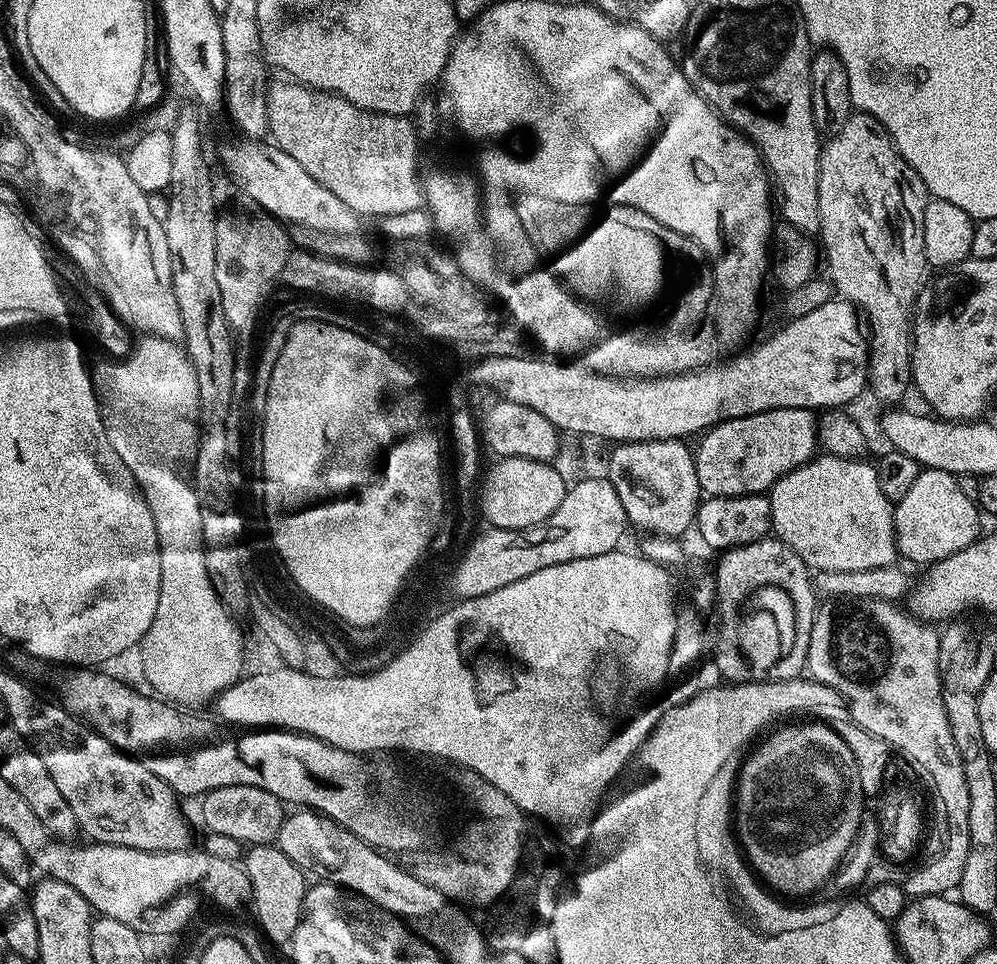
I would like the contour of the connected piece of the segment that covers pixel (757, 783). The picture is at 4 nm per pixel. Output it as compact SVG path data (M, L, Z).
M788 722L780 726L785 728L769 731L745 755L734 789L734 832L739 847L746 851L746 860L753 873L773 893L784 898L808 896L818 891L827 880L829 883L833 879L853 847L861 816L866 812L866 797L858 778L858 762L854 762L850 746L846 746L844 739L827 723L792 723L796 722Z

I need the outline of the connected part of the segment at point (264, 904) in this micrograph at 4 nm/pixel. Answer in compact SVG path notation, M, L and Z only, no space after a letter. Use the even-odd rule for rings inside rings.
M275 843L254 844L243 853L242 867L252 887L250 905L256 911L255 923L259 931L276 944L287 945L291 941L300 914L304 911L306 873L298 867ZM268 936L269 938L268 938Z

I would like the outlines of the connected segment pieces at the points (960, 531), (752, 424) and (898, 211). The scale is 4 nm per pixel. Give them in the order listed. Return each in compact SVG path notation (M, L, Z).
M924 468L914 486L894 508L896 513L896 550L901 557L916 564L931 566L958 550L966 550L981 535L981 513L975 500L962 494L956 476L942 470Z
M779 408L713 425L694 448L701 493L705 497L767 493L786 473L801 468L817 455L817 423L813 409Z
M857 111L850 119L846 122L846 126L842 128L842 130L834 137L831 137L821 147L820 149L820 186L818 188L818 212L820 214L820 227L818 229L818 240L822 245L822 256L826 261L828 259L828 272L827 275L830 277L831 286L843 299L848 300L850 303L856 305L857 309L862 313L863 319L866 321L867 331L870 333L870 339L868 340L868 382L867 387L870 389L870 392L873 392L874 395L877 396L878 399L881 400L882 403L888 404L884 406L896 406L899 400L904 400L908 396L908 388L913 387L912 383L912 321L914 319L914 309L916 306L916 298L921 295L922 288L920 288L920 283L924 280L924 268L927 269L929 267L928 259L926 258L926 254L924 253L924 219L926 218L926 206L929 202L928 189L925 188L924 183L922 182L922 178L918 178L918 174L914 169L907 164L907 162L902 158L902 154L896 148L896 145L892 143L891 139L883 131L881 131L880 124L876 121L873 116L869 116L868 113Z

